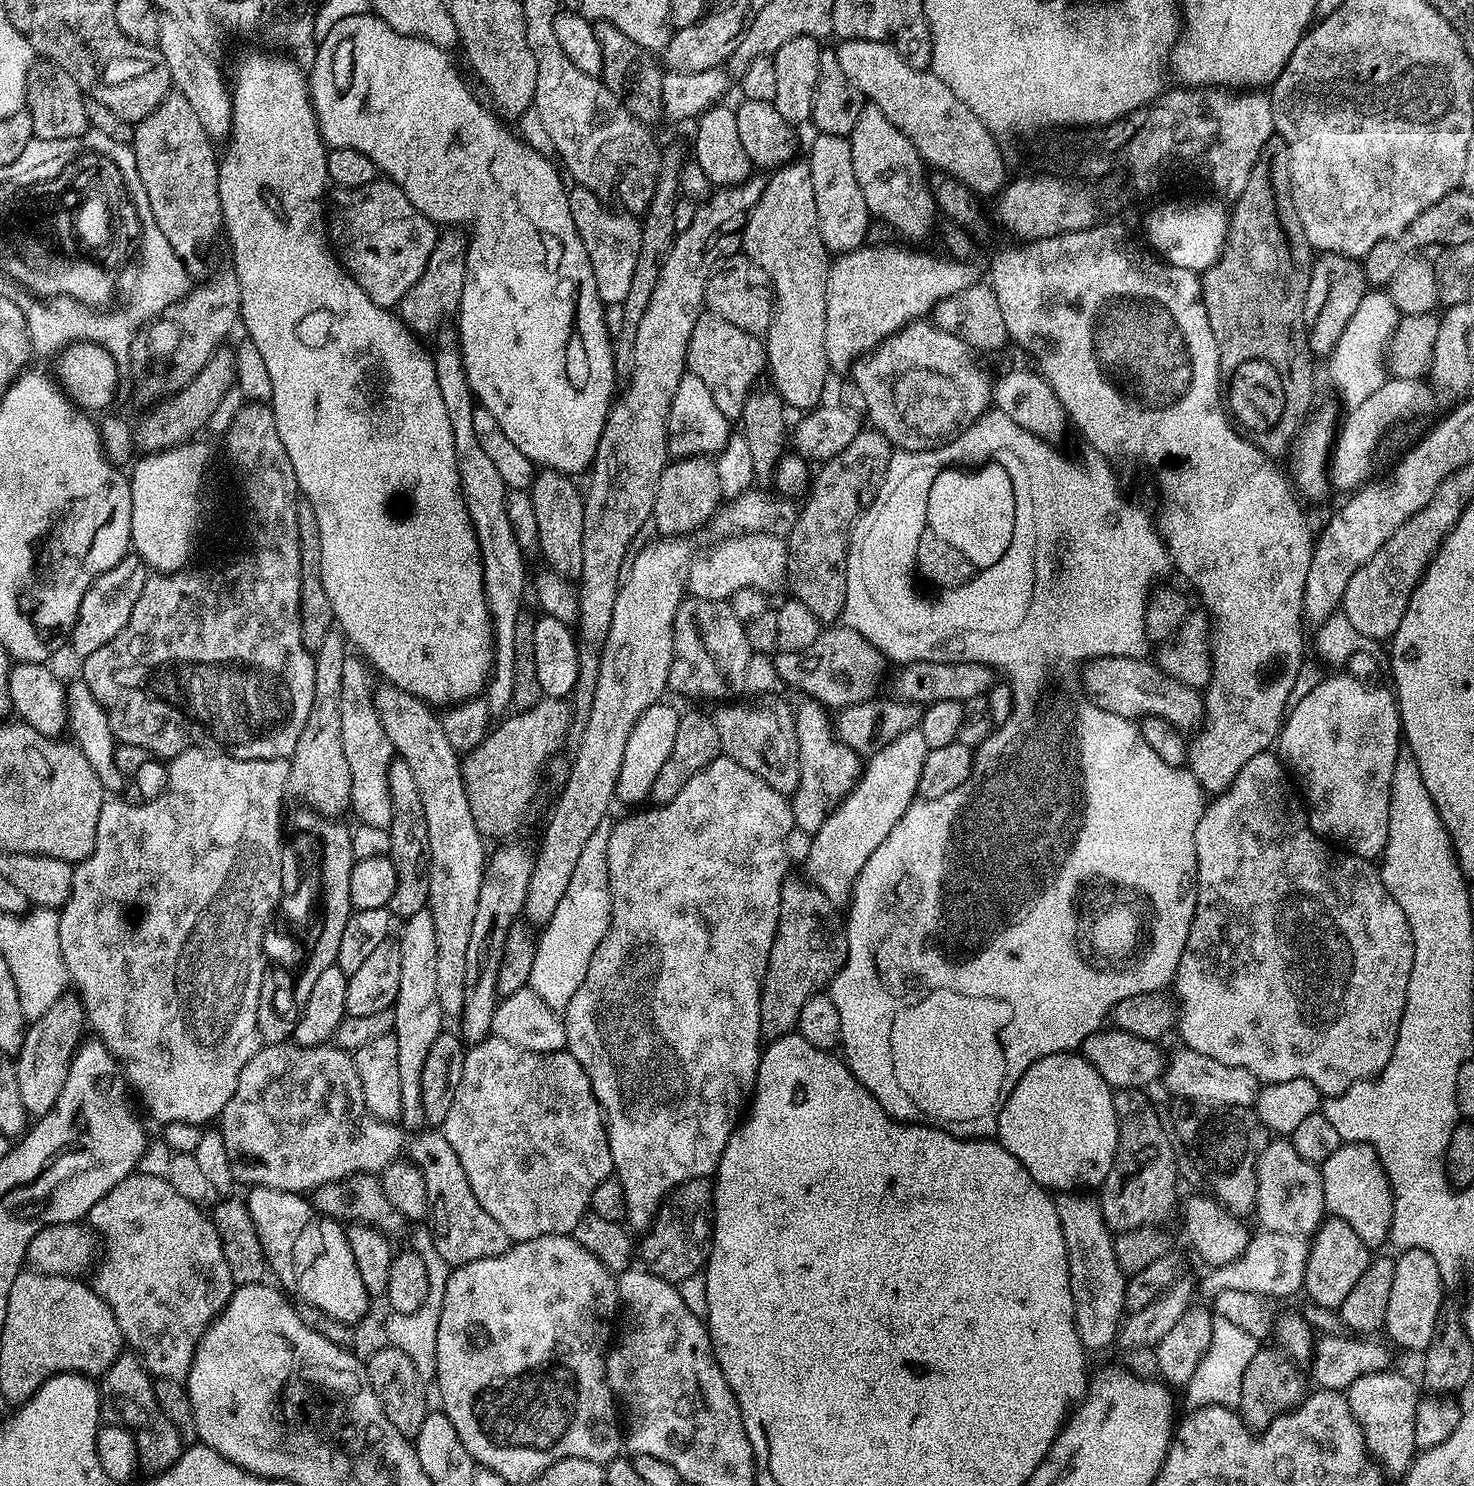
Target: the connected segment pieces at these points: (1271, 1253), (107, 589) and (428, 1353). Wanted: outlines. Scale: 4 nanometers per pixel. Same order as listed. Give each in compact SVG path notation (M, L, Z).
M1257 1231L1249 1239L1244 1253L1229 1264L1221 1264L1211 1269L1198 1288L1214 1298L1219 1292L1226 1290L1246 1290L1256 1292L1260 1296L1277 1298L1276 1296L1292 1296L1304 1287L1306 1278L1306 1262L1308 1261L1309 1241L1303 1236L1294 1234L1278 1234L1277 1232Z
M129 554L123 556L110 570L106 570L86 590L82 598L82 606L78 610L78 618L74 622L74 630L70 637L70 648L80 658L94 654L101 646L106 646L130 622L130 613L134 610L134 602L138 602L138 594L150 579L150 569L141 556Z
M427 1228L418 1229L412 1236L411 1249L422 1258L426 1265L426 1274L429 1277L429 1290L422 1306L411 1314L389 1313L385 1319L387 1326L387 1338L391 1347L402 1350L418 1371L418 1376L426 1382L433 1381L436 1376L437 1366L437 1338L438 1319L441 1317L442 1301L445 1298L446 1282L449 1281L451 1265L438 1253L433 1244L431 1231Z

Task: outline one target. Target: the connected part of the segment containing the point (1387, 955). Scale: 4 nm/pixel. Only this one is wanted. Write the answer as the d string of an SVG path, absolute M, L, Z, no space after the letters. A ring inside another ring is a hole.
M1269 750L1269 751L1266 751L1266 752L1259 752L1259 753L1258 753L1258 754L1254 754L1254 758L1250 758L1250 762L1246 762L1246 766L1242 766L1242 770L1238 770L1238 778L1234 778L1234 782L1233 782L1233 783L1232 783L1232 784L1231 784L1231 785L1230 785L1230 786L1229 786L1229 788L1227 788L1227 790L1226 790L1226 791L1225 791L1225 792L1221 792L1221 793L1219 793L1219 795L1217 795L1217 796L1216 796L1216 797L1215 797L1215 799L1213 799L1213 800L1216 800L1216 801L1214 801L1214 802L1213 802L1213 804L1212 804L1212 801L1211 801L1211 803L1209 803L1209 804L1208 804L1208 805L1207 805L1207 807L1205 807L1205 809L1204 809L1204 813L1203 813L1203 814L1202 814L1202 818L1201 818L1201 819L1200 819L1200 821L1199 821L1199 822L1198 822L1198 830L1194 830L1194 850L1195 850L1195 851L1196 851L1196 909L1195 909L1195 910L1194 910L1194 918L1193 918L1193 919L1192 919L1192 925L1191 925L1191 926L1190 926L1190 934L1189 934L1189 935L1188 935L1188 937L1187 937L1187 938L1186 938L1186 950L1182 950L1182 958L1181 958L1181 959L1180 959L1180 961L1179 961L1179 962L1178 962L1178 970L1177 970L1177 971L1176 971L1176 978L1175 978L1175 981L1174 981L1174 989L1175 989L1175 988L1176 988L1176 992L1175 992L1175 991L1174 991L1174 1000L1175 1000L1175 1003L1176 1003L1176 1004L1177 1004L1177 1005L1178 1005L1178 1033L1179 1033L1179 1032L1180 1032L1180 1036L1181 1036L1181 1038L1182 1038L1182 1039L1184 1039L1184 1040L1181 1040L1181 1041L1182 1041L1182 1044L1183 1044L1183 1047L1186 1047L1186 1048L1189 1048L1189 1049L1190 1049L1190 1050L1194 1050L1194 1051L1195 1051L1195 1052L1197 1052L1197 1053L1198 1053L1198 1054L1206 1054L1206 1058L1214 1058L1214 1062L1222 1062L1222 1063L1223 1063L1223 1064L1225 1064L1225 1065L1226 1065L1226 1066L1242 1066L1242 1070L1250 1070L1250 1074L1254 1074L1254 1075L1255 1075L1255 1076L1256 1076L1256 1079L1257 1079L1257 1080L1259 1080L1259 1081L1261 1081L1261 1082L1263 1082L1263 1083L1264 1083L1264 1084L1277 1084L1277 1083L1278 1083L1278 1082L1290 1082L1290 1078L1306 1078L1306 1082L1314 1082L1314 1086L1315 1086L1315 1087L1316 1087L1316 1089L1317 1089L1317 1090L1319 1090L1319 1091L1320 1091L1320 1094L1321 1094L1321 1097L1324 1097L1324 1098L1327 1098L1327 1097L1330 1097L1330 1096L1341 1096L1341 1095L1342 1095L1342 1094L1343 1094L1343 1092L1345 1092L1345 1091L1346 1091L1346 1090L1350 1090L1350 1086L1354 1086L1354 1085L1355 1085L1355 1084L1357 1084L1357 1082L1359 1082L1359 1081L1360 1081L1360 1080L1370 1080L1370 1079L1373 1079L1373 1078L1375 1078L1375 1077L1377 1077L1377 1076L1379 1076L1379 1074L1380 1074L1380 1071L1381 1071L1381 1070L1382 1070L1382 1069L1383 1069L1383 1068L1384 1068L1384 1067L1385 1067L1385 1066L1386 1066L1386 1062L1390 1062L1390 1054L1394 1054L1394 1042L1395 1042L1395 1041L1396 1041L1396 1039L1397 1039L1397 1038L1398 1038L1398 1026L1399 1026L1399 1025L1400 1025L1400 1019L1401 1019L1401 1018L1402 1018L1402 1014L1403 1014L1403 1013L1404 1013L1404 1007L1405 1007L1405 1006L1406 1006L1406 986L1410 986L1410 970L1411 970L1411 969L1412 969L1412 967L1413 967L1413 966L1414 966L1414 942L1413 942L1413 938L1412 938L1412 935L1411 935L1411 934L1410 934L1410 924L1409 924L1409 923L1408 923L1408 922L1406 922L1406 914L1402 914L1402 906L1398 906L1398 902L1394 902L1394 898L1393 898L1393 897L1392 897L1392 895L1391 895L1391 894L1390 894L1390 890L1386 890L1386 886L1385 886L1385 885L1384 885L1384 883L1383 883L1383 882L1382 882L1382 878L1381 878L1381 877L1380 877L1380 870L1379 870L1379 867L1377 867L1377 865L1376 865L1376 864L1375 864L1375 863L1373 863L1373 861L1370 861L1370 860L1363 860L1363 859L1362 859L1362 858L1361 858L1361 856L1353 856L1353 855L1352 855L1352 853L1351 853L1351 852L1349 852L1349 851L1347 851L1347 850L1337 850L1337 849L1336 849L1336 848L1335 848L1335 847L1333 847L1333 845L1332 845L1332 844L1331 844L1331 843L1329 843L1329 841L1327 841L1327 840L1325 840L1325 839L1324 839L1324 837L1322 837L1322 836L1317 836L1317 834L1316 834L1316 832L1315 832L1315 830L1314 830L1314 829L1313 829L1313 828L1312 828L1312 827L1311 827L1311 826L1310 826L1310 825L1309 825L1309 824L1308 824L1308 817L1307 817L1307 815L1306 815L1306 812L1305 812L1305 809L1304 809L1304 808L1303 808L1303 807L1302 807L1302 804L1301 804L1301 801L1300 801L1300 800L1299 800L1299 799L1296 799L1296 800L1297 800L1297 801L1296 801L1296 800L1288 800L1288 780L1289 780L1289 784L1290 784L1290 776L1289 776L1289 773L1288 773L1288 772L1287 772L1287 771L1286 771L1286 768L1285 768L1285 765L1284 765L1284 764L1283 764L1283 763L1282 763L1282 761L1281 761L1281 759L1280 759L1280 757L1279 757L1279 755L1277 755L1277 753L1276 753L1276 752L1275 752L1275 751L1272 751L1272 750Z

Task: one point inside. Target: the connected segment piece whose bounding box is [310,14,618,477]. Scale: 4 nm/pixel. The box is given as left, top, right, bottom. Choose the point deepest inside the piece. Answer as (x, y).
(534, 343)

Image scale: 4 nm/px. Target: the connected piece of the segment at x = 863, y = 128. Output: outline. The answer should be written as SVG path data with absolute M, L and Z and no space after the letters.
M866 106L850 139L854 174L862 189L862 198L866 198L869 213L877 220L890 222L901 237L926 235L938 217L938 209L929 185L928 188L924 185L926 168L910 138L906 138L906 134L902 134L902 130L882 114L882 110Z

